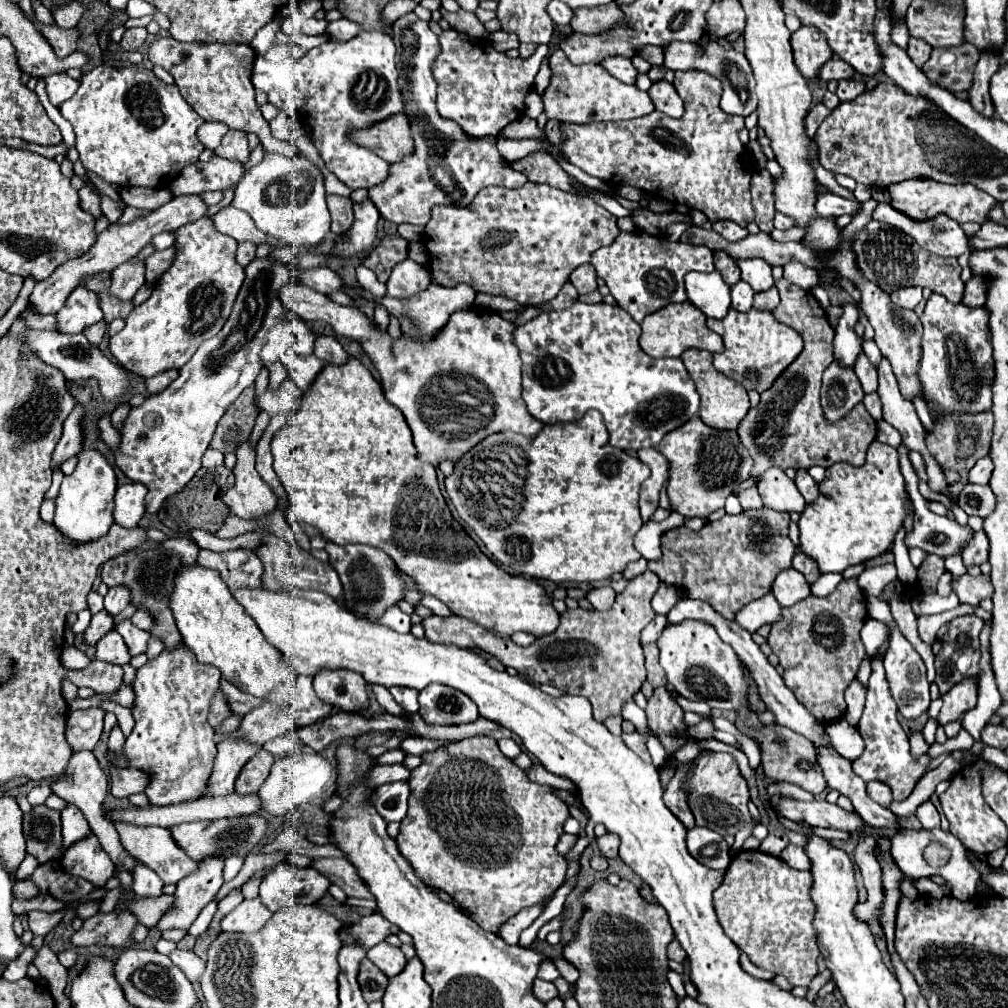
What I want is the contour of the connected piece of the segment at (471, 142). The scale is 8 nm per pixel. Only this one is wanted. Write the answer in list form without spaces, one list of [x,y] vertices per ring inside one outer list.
[[[413,12],[401,16],[393,24],[393,42],[397,46],[397,82],[401,96],[405,98],[403,114],[409,118],[415,148],[405,160],[391,164],[385,182],[369,188],[369,200],[377,206],[381,216],[395,224],[411,222],[425,226],[435,206],[467,206],[477,192],[487,186],[525,186],[529,182],[525,174],[513,170],[511,164],[501,158],[497,136],[475,138],[465,134],[457,122],[437,114],[437,80],[433,78],[433,62],[437,60],[437,54],[441,54],[441,46],[437,34],[429,28],[429,22],[419,20]]]

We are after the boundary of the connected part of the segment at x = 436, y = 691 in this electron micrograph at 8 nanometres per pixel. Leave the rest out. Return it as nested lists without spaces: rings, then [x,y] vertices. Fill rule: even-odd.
[[[429,684],[419,692],[419,714],[429,724],[465,724],[479,718],[477,706],[459,690]]]

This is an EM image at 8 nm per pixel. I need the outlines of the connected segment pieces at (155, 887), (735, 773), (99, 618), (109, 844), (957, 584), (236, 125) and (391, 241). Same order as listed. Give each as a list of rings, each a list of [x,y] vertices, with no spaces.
[[[137,862],[137,866],[133,868],[133,892],[139,894],[139,896],[161,896],[161,888],[163,888],[163,882],[161,878],[149,868],[145,866],[143,862]]]
[[[713,752],[711,756],[697,758],[695,762],[695,770],[689,772],[689,806],[697,826],[707,826],[721,836],[737,834],[745,826],[755,826],[755,820],[747,808],[749,798],[745,796],[745,792],[749,792],[749,786],[747,780],[741,776],[735,758],[729,754]]]
[[[101,610],[99,614],[93,614],[89,628],[85,630],[85,642],[87,644],[97,644],[97,640],[107,634],[113,628],[113,616],[107,616],[105,610]]]
[[[83,750],[83,752],[75,752],[69,766],[67,766],[67,776],[63,776],[61,780],[57,780],[51,788],[53,788],[53,794],[61,796],[63,800],[67,802],[73,802],[75,806],[79,806],[91,826],[91,830],[97,834],[101,846],[105,850],[109,850],[109,856],[115,864],[123,864],[127,870],[131,870],[135,866],[135,860],[125,852],[125,848],[121,846],[121,840],[119,840],[119,834],[115,830],[113,824],[109,824],[107,820],[103,820],[103,814],[101,814],[101,802],[105,800],[105,794],[107,794],[107,774],[99,768],[99,762],[97,758],[93,756],[93,752],[89,750]]]
[[[963,574],[959,578],[953,578],[951,586],[953,586],[953,592],[957,594],[959,602],[971,604],[971,606],[977,606],[979,600],[991,598],[991,594],[993,594],[993,586],[991,586],[989,576],[973,578],[971,574]]]
[[[157,36],[149,46],[149,60],[163,66],[173,74],[183,98],[195,108],[195,112],[209,122],[223,122],[231,130],[255,132],[265,144],[265,150],[273,150],[285,156],[295,156],[297,148],[289,142],[279,142],[271,136],[267,120],[261,116],[255,104],[255,88],[251,72],[257,52],[249,44],[217,44],[217,42],[177,42],[171,36]]]
[[[399,234],[385,236],[363,260],[363,266],[373,270],[379,282],[387,282],[393,266],[407,258],[407,240]]]

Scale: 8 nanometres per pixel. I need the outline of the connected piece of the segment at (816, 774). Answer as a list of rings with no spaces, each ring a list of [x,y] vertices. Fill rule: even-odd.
[[[765,726],[763,730],[749,730],[747,734],[757,740],[759,748],[763,752],[761,768],[771,780],[797,784],[811,794],[821,794],[821,792],[827,790],[825,776],[821,776],[821,766],[817,766],[815,746],[807,738],[803,738],[803,736],[799,736],[793,730],[783,728],[783,726]],[[777,740],[783,740],[783,746]]]

